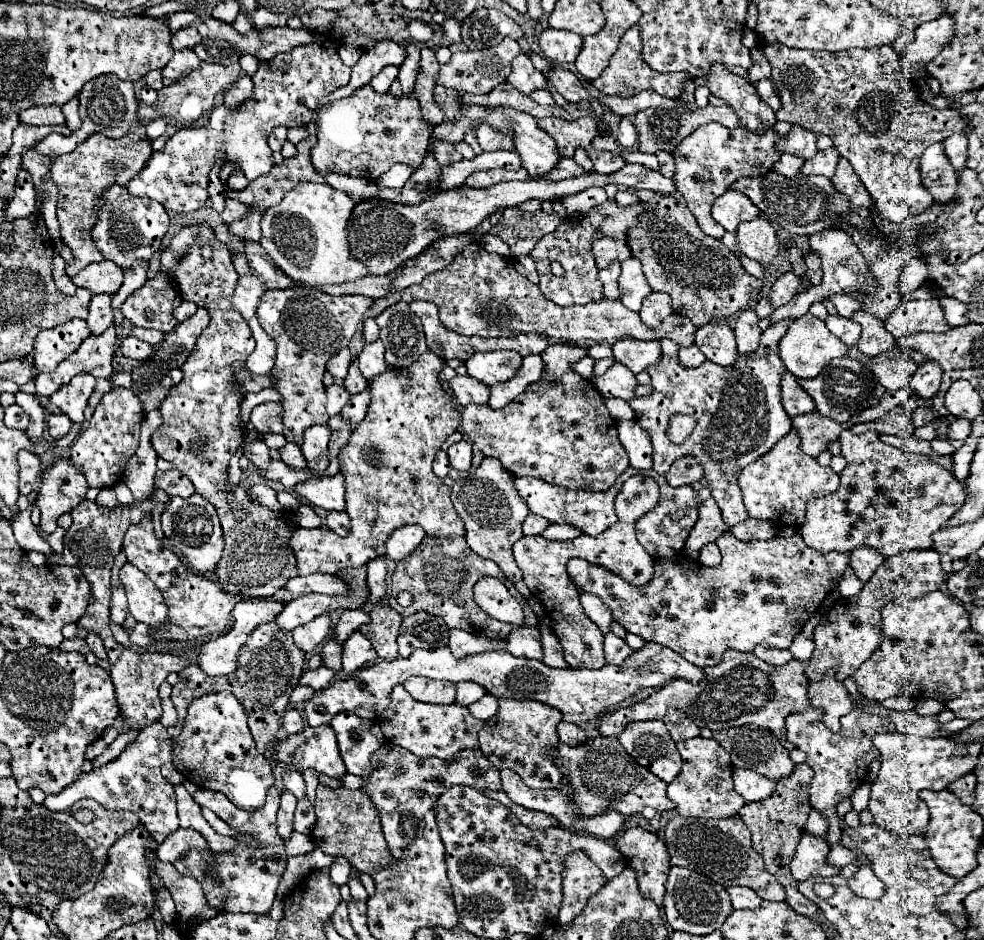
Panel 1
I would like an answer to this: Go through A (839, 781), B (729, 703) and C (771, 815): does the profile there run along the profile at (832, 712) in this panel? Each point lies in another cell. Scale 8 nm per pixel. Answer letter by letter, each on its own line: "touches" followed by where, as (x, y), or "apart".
A: touches (825, 724)
B: touches (807, 694)
C: apart

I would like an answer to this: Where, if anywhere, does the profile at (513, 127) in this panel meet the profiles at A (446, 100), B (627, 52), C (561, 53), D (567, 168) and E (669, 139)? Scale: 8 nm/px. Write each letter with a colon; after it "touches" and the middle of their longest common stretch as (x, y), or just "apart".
A: touches (458, 109)
B: apart
C: apart
D: touches (552, 168)
E: apart

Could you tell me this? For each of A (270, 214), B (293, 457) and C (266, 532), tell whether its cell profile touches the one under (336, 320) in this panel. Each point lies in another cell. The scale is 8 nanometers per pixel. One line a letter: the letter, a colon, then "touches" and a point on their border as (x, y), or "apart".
A: touches (310, 285)
B: touches (293, 442)
C: touches (273, 379)

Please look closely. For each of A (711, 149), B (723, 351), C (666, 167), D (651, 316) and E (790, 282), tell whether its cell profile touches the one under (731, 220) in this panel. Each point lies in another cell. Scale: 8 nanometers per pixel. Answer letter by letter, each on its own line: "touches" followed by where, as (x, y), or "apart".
A: touches (711, 213)
B: apart
C: apart
D: apart
E: apart

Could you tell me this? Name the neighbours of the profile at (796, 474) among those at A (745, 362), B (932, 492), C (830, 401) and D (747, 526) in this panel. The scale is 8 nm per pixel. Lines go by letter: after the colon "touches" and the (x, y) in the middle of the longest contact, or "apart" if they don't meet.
A: touches (752, 462)
B: touches (819, 497)
C: apart
D: touches (764, 519)

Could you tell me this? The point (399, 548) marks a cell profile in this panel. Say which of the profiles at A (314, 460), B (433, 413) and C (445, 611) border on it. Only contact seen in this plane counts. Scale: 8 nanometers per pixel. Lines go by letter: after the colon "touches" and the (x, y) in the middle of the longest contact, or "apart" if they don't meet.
A: apart
B: touches (402, 526)
C: touches (413, 550)

